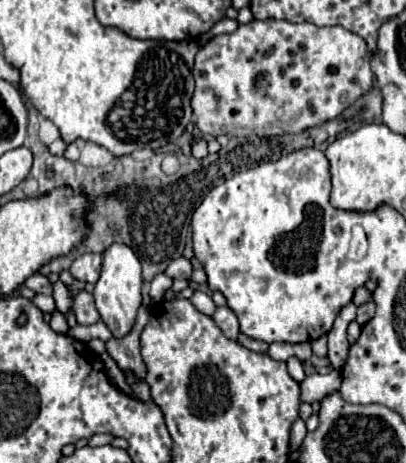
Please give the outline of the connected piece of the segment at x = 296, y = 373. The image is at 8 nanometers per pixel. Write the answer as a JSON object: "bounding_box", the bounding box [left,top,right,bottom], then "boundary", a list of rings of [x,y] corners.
{"bounding_box":[288,358,304,382],"boundary":[[[288,358],[288,374],[292,374],[292,378],[296,378],[296,382],[304,380],[304,370],[302,370],[302,362],[298,358]]]}

